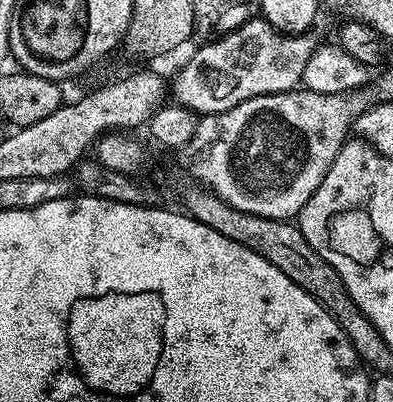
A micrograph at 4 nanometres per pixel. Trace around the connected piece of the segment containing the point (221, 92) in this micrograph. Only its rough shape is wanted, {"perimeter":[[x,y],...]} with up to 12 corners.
{"perimeter":[[251,18],[192,55],[176,102],[215,114],[296,90],[319,46]]}

